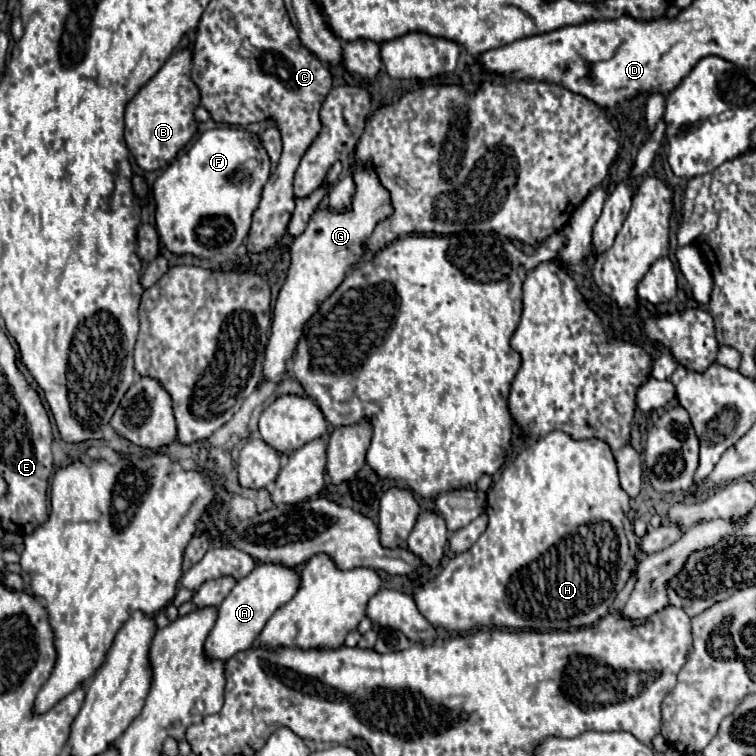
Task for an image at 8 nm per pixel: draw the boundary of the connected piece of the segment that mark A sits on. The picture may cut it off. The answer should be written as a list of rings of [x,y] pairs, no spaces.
[[[278,562],[256,564],[256,568],[248,576],[236,582],[232,592],[220,604],[218,620],[206,640],[206,654],[210,658],[228,660],[236,652],[248,650],[250,646],[254,646],[268,618],[296,594],[298,586],[300,586],[300,574],[294,568],[282,566]]]

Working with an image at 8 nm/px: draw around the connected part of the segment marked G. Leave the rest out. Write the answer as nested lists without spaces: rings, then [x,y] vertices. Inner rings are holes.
[[[364,168],[354,172],[356,194],[352,198],[350,212],[334,214],[330,210],[316,210],[306,226],[306,230],[294,238],[290,246],[292,264],[288,268],[288,276],[278,294],[278,302],[272,318],[272,334],[266,346],[264,360],[264,378],[272,382],[280,382],[286,374],[286,364],[292,360],[292,352],[296,348],[296,340],[300,338],[302,326],[316,312],[318,304],[324,302],[344,280],[348,270],[358,262],[364,254],[362,242],[372,234],[374,226],[392,214],[392,206],[388,204],[388,192],[380,188],[380,180],[376,180],[376,172],[372,168]]]

